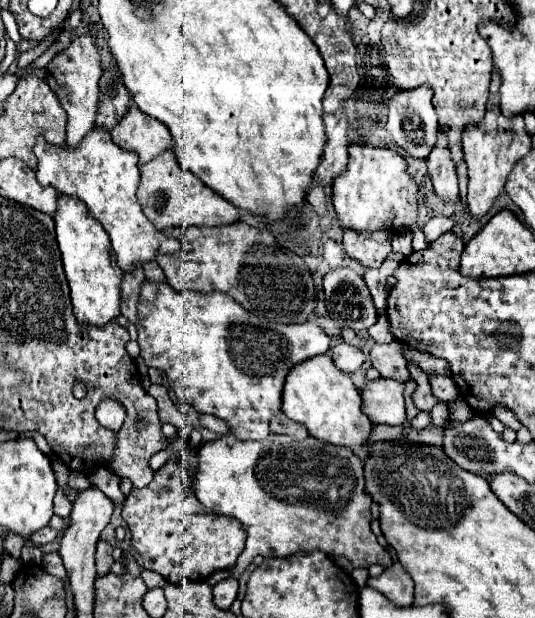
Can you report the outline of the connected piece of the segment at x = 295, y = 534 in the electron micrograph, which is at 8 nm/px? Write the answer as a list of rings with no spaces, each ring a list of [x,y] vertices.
[[[224,434],[218,436],[218,440],[204,442],[196,456],[196,472],[188,480],[190,490],[204,504],[204,508],[224,516],[234,516],[248,532],[246,550],[240,554],[230,577],[238,580],[254,556],[286,558],[298,550],[322,550],[326,554],[346,556],[354,568],[368,568],[372,564],[382,564],[386,568],[392,562],[388,550],[378,544],[374,532],[370,530],[372,498],[364,492],[362,460],[354,456],[350,448],[324,444],[314,438],[296,442],[280,434],[270,434],[268,440],[260,442],[238,440],[232,434]]]

